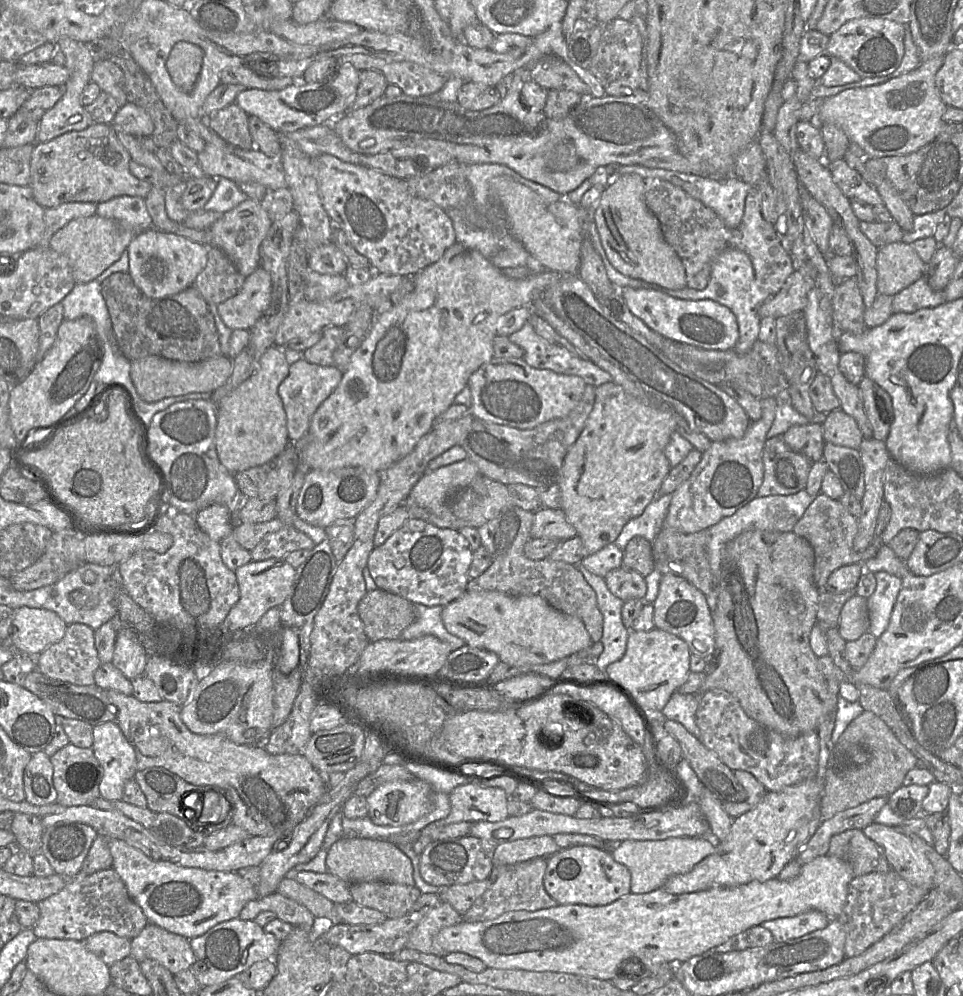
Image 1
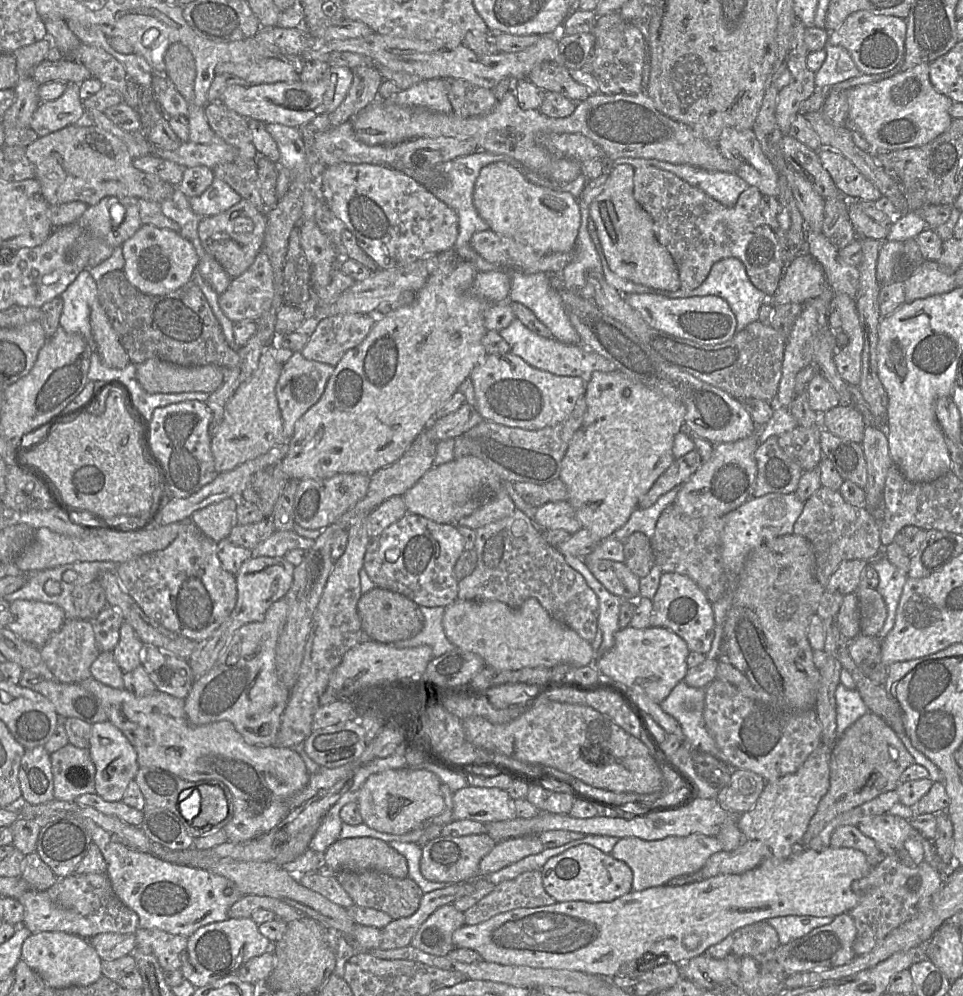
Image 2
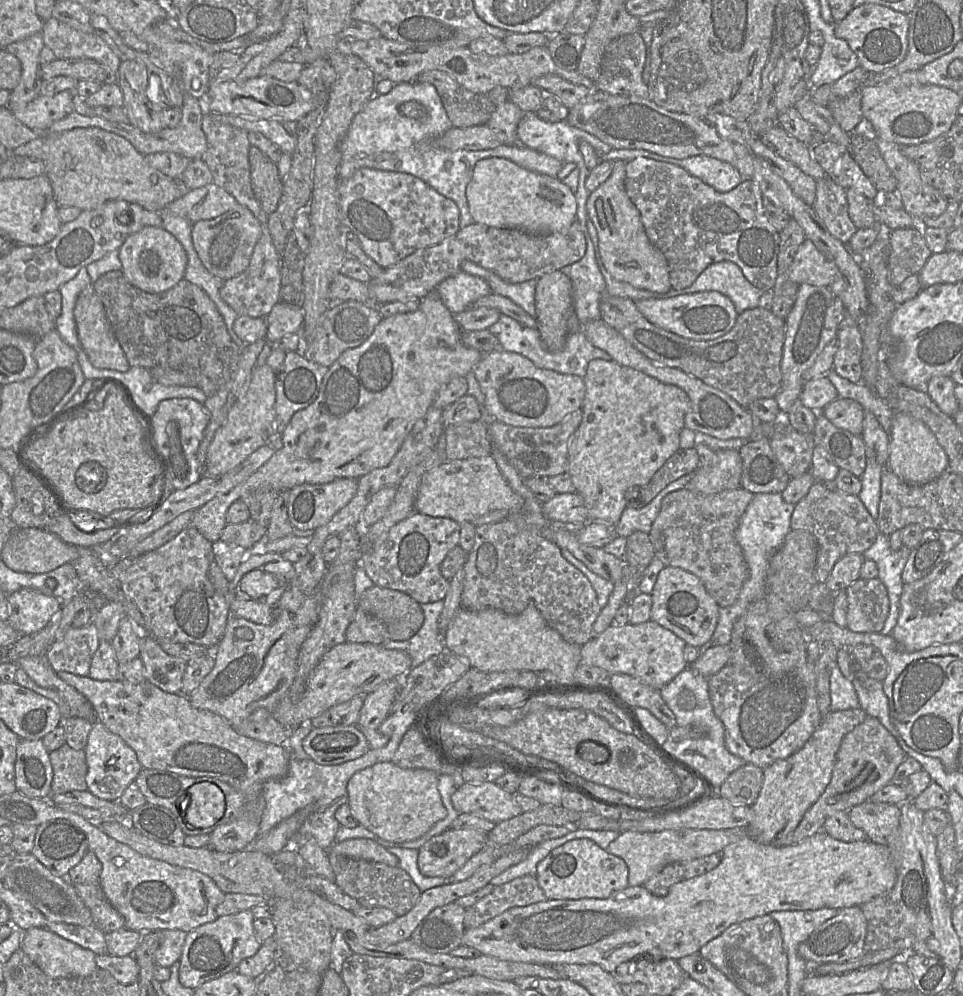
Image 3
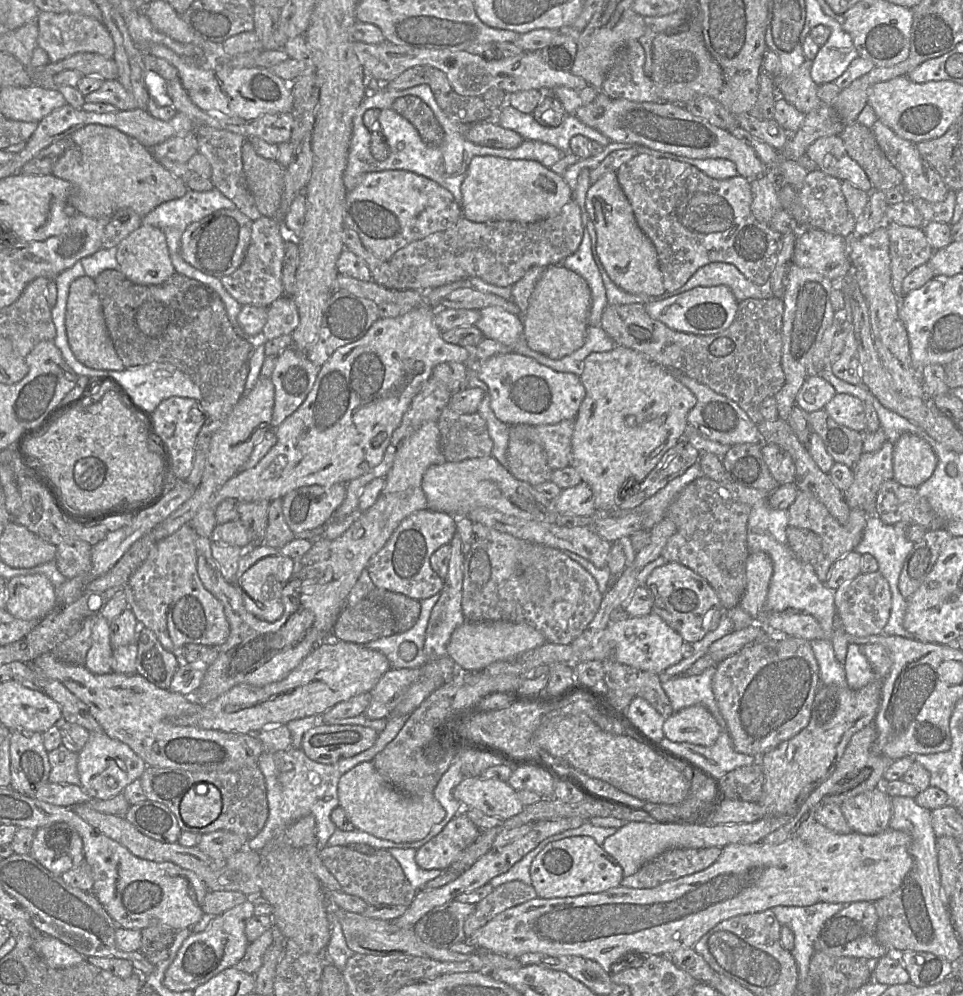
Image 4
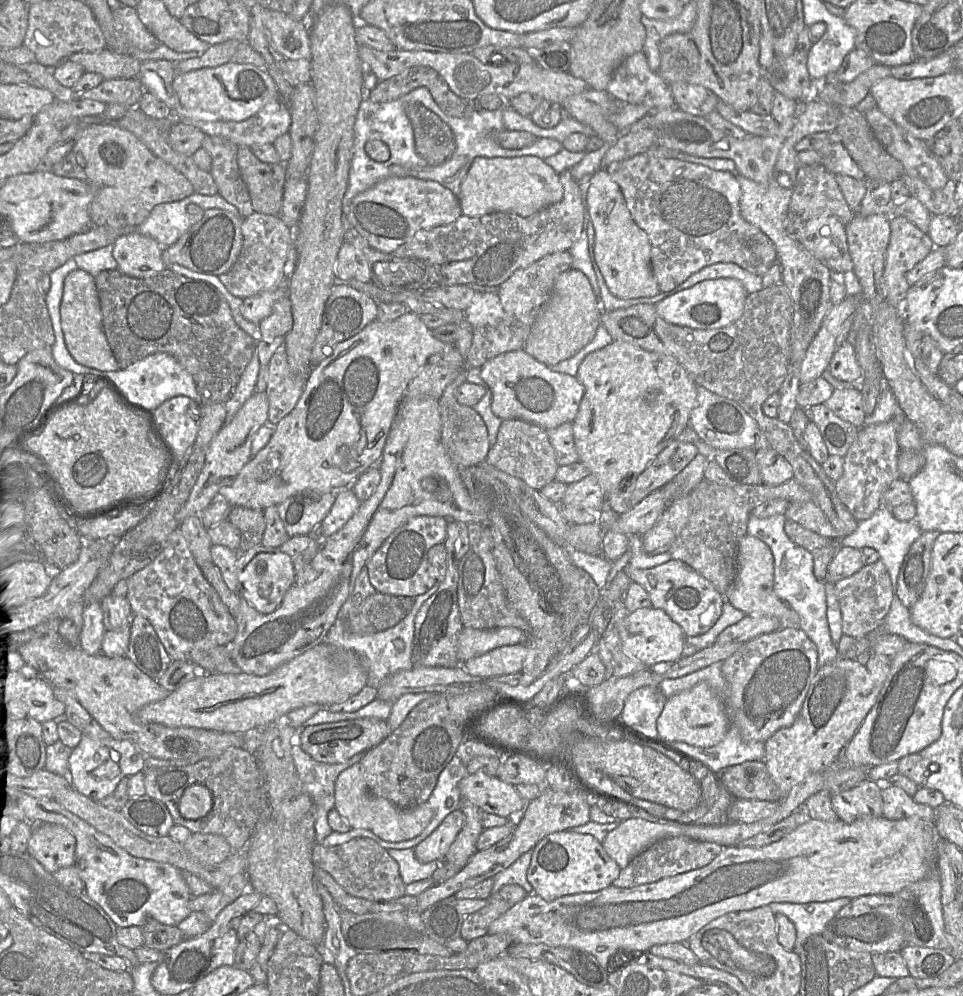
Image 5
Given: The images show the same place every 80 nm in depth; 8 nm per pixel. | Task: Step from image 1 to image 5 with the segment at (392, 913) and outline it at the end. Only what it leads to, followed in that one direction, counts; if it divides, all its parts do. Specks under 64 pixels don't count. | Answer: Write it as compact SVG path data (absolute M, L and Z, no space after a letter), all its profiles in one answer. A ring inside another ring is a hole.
M354 838L331 847L316 843L312 850L312 861L316 868L328 872L349 895L373 902L389 901L406 895L406 884L401 878L397 861L372 839Z

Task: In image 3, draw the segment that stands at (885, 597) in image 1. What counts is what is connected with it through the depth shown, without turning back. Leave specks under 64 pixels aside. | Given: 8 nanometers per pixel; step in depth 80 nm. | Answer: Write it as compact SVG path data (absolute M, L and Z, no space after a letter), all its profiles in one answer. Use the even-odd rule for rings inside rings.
M880 532L875 543L863 553L865 559L876 563L878 578L885 585L890 600L888 617L880 632L883 635L891 635L898 620L900 597L904 587L902 572L910 552L911 549L904 545L898 550L893 550L889 543L889 536Z

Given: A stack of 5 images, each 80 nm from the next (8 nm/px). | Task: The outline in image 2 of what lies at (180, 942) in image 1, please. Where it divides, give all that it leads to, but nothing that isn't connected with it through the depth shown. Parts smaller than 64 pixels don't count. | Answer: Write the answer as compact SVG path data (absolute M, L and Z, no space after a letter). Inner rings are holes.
M139 928L135 936L137 947L149 947L164 970L181 968L181 954L186 951L188 936L145 928Z

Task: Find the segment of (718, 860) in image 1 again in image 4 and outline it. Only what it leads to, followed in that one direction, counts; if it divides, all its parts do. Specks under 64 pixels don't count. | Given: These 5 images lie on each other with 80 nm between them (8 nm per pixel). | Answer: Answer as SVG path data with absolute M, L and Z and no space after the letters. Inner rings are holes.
M876 678L858 690L821 684L808 725L759 758L765 781L758 803L765 808L767 816L796 813L806 797L833 772L851 737L873 723L880 704L882 681Z

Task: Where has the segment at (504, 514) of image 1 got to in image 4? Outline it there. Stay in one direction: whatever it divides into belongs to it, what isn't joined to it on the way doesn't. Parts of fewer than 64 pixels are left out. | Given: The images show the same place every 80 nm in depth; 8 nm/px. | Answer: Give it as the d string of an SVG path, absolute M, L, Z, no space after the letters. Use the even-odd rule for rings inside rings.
M473 523L472 544L469 552L465 554L463 563L463 581L462 581L462 602L461 608L466 621L469 622L487 622L487 621L508 621L528 623L543 634L548 642L570 645L593 620L600 606L603 594L599 591L597 582L592 575L580 564L566 556L562 550L549 547L543 544L529 542L519 539L508 533L500 532L496 529L487 527L480 523Z

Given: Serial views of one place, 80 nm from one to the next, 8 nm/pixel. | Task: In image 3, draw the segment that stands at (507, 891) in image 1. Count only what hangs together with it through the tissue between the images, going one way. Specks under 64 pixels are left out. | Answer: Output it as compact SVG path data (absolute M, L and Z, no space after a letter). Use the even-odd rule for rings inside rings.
M525 875L505 884L466 909L464 929L476 928L512 907L523 907L548 900L535 876Z

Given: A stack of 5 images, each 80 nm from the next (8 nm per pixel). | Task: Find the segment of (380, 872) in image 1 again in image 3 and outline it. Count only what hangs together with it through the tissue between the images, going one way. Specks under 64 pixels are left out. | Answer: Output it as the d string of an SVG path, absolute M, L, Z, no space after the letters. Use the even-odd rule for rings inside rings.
M365 838L349 839L339 843L333 843L328 849L328 852L351 858L379 862L392 867L399 866L399 859L395 855L391 854L385 847L375 841Z

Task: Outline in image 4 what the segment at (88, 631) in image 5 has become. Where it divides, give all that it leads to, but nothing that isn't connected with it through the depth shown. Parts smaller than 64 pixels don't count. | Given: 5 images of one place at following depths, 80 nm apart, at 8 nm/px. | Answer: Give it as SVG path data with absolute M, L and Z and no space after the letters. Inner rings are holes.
M100 614L92 617L91 647L87 652L85 667L102 675L112 672L112 652L109 622Z

